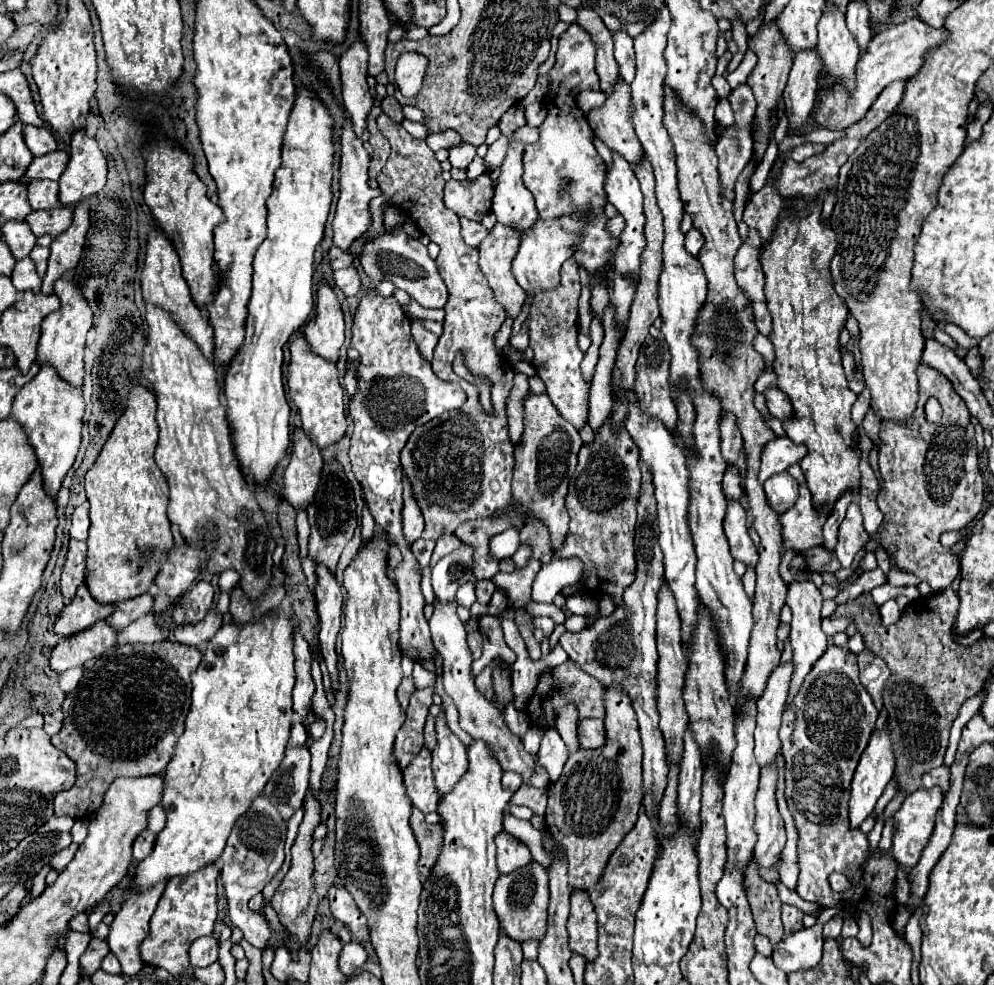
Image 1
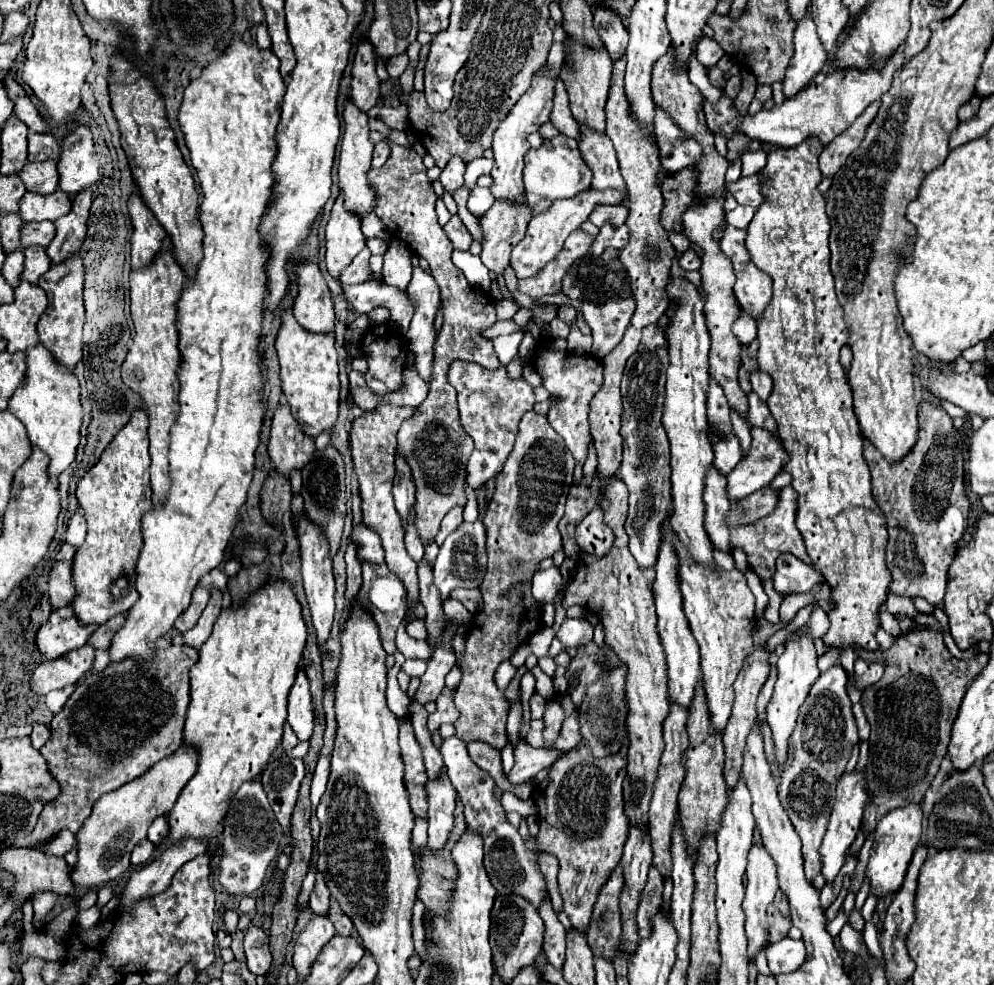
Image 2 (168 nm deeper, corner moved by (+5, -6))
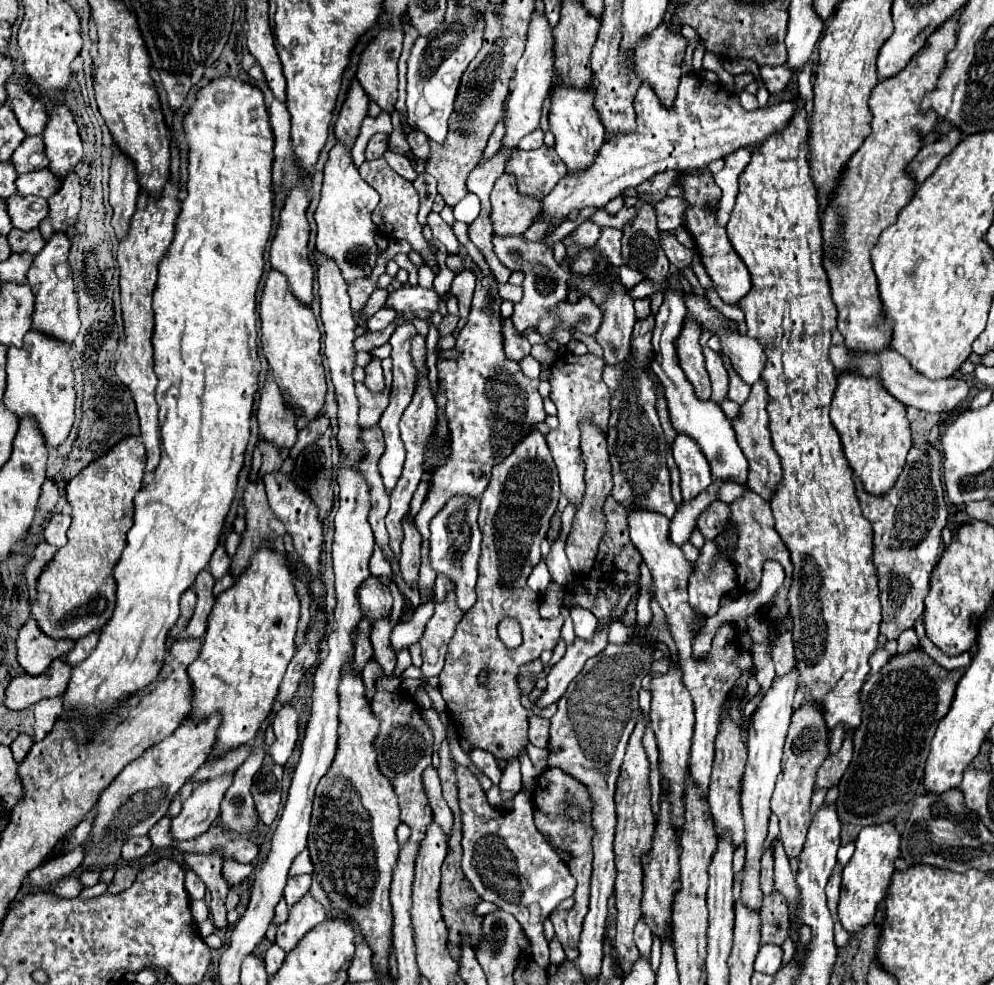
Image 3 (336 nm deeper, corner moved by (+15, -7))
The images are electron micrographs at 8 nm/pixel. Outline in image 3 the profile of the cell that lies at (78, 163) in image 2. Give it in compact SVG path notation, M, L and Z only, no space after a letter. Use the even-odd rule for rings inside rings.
M59 105L49 115L49 123L43 131L45 153L49 157L49 169L59 177L65 179L69 171L83 157L83 143L79 137L79 129L73 121L71 111L65 105Z

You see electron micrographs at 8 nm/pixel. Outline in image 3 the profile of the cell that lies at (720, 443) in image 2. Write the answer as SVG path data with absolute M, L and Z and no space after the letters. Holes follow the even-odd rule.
M671 275L669 283L673 283L673 287L669 287L669 291L665 291L665 299L663 305L659 309L659 313L655 315L655 329L653 329L653 349L655 349L655 361L653 361L653 371L657 373L657 377L661 379L663 387L665 387L665 397L667 397L667 405L669 405L669 413L671 413L671 423L673 427L677 427L679 433L691 435L691 439L695 439L703 451L703 455L707 457L709 465L711 465L711 473L713 479L731 479L735 483L745 483L747 481L747 459L737 443L737 437L733 435L733 427L727 421L725 413L721 411L719 405L715 405L713 401L699 401L693 393L693 385L685 379L681 367L679 367L679 359L677 359L677 349L675 349L675 339L681 333L681 327L685 323L685 317L689 311L685 311L685 299L681 299L683 295L683 285L681 285L681 275Z

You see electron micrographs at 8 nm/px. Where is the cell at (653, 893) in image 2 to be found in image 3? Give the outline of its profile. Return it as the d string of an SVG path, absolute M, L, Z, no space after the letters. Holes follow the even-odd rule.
M643 917L637 921L637 927L635 927L635 943L637 943L641 955L649 957L649 951L651 951L651 931L649 931L649 927L647 927Z

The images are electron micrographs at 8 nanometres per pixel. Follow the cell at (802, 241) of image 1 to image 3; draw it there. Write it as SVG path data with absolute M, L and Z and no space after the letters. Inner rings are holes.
M799 97L799 109L793 117L793 121L789 123L789 127L783 133L775 133L771 135L751 157L751 163L745 167L745 171L739 175L739 195L737 195L737 203L735 209L731 213L731 219L727 223L729 231L729 241L733 245L733 249L737 251L737 255L743 259L743 263L747 265L749 273L751 273L751 281L753 281L753 289L749 291L747 297L741 299L741 309L745 313L745 323L747 323L747 335L757 339L767 355L767 367L763 369L761 379L767 385L767 393L769 393L769 419L771 419L771 435L773 435L773 447L777 451L777 455L781 457L781 467L783 467L783 477L781 477L781 487L773 493L771 499L771 511L775 517L775 529L779 531L781 539L785 541L785 545L791 551L791 561L793 561L793 587L789 591L789 613L793 617L793 641L795 641L795 651L797 651L797 667L801 671L799 677L799 689L805 691L807 695L811 695L813 699L817 699L823 709L825 709L825 721L827 727L833 729L837 723L843 723L845 729L855 729L861 723L861 705L859 705L859 689L865 683L865 677L869 673L869 655L877 649L877 635L879 635L879 623L881 623L881 605L879 605L879 587L877 587L877 573L873 567L873 527L871 523L861 515L861 507L859 501L855 497L855 481L853 481L853 469L849 467L849 461L845 459L843 453L843 445L841 445L841 437L837 433L837 429L833 429L833 423L829 419L829 409L831 409L831 399L837 387L837 375L833 371L833 363L829 363L829 347L831 347L831 335L837 329L837 309L833 305L831 299L831 291L829 291L829 283L827 283L827 275L823 271L823 249L821 249L821 229L819 229L819 203L817 203L817 189L813 185L811 179L811 169L809 169L809 127L807 127L807 115L803 109L803 99Z

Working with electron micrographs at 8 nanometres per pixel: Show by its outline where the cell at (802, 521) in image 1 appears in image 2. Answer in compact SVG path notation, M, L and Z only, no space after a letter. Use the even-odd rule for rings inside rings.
M791 486L781 488L777 492L777 498L779 498L779 504L767 518L761 518L753 524L747 524L747 526L731 528L733 548L739 548L747 554L747 562L759 578L771 578L771 574L775 572L775 558L783 552L791 552L801 562L811 564L811 558L807 556L805 546L803 546L803 538L795 526L795 490L791 490Z

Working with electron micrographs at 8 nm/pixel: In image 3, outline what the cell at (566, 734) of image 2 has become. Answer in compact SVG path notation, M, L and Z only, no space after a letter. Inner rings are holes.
M529 717L529 741L535 745L535 747L547 747L549 743L549 719L543 719L543 717Z

